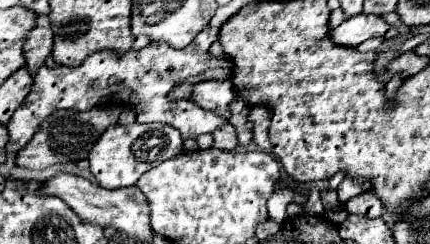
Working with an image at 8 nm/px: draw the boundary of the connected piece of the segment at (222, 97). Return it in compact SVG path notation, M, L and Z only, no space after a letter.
M199 81L193 85L189 99L203 109L217 111L219 115L229 117L229 103L235 99L235 93L231 89L231 81Z

